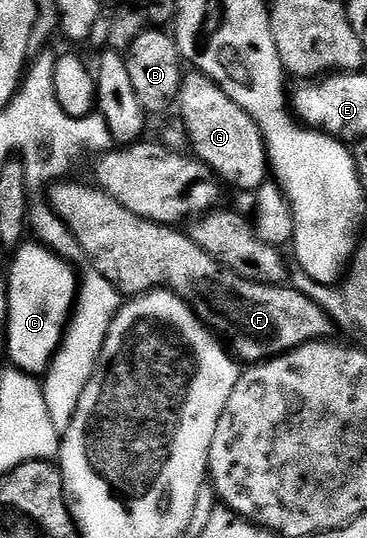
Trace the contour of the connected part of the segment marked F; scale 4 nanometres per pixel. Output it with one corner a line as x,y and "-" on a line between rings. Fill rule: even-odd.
63,179
49,186
50,210
70,228
70,234
76,239
76,243
80,243
82,257
90,260
87,261
89,268
104,275
104,279
108,279
108,283
112,283
112,287
116,287
123,298
141,297
151,289
169,289
189,305
206,328
225,342
229,352
242,363
268,361
271,357
279,357
281,353
292,351
309,341
321,341
331,336
335,322
325,309
321,309
315,301
298,289
261,285
248,279
240,279
240,275
228,271
223,265
216,263
212,255
196,247
196,243
192,243
190,236
181,228
161,225
140,215
132,215
132,211
128,211
128,207
120,207
120,203
112,199
112,195
93,184
81,185
74,180

